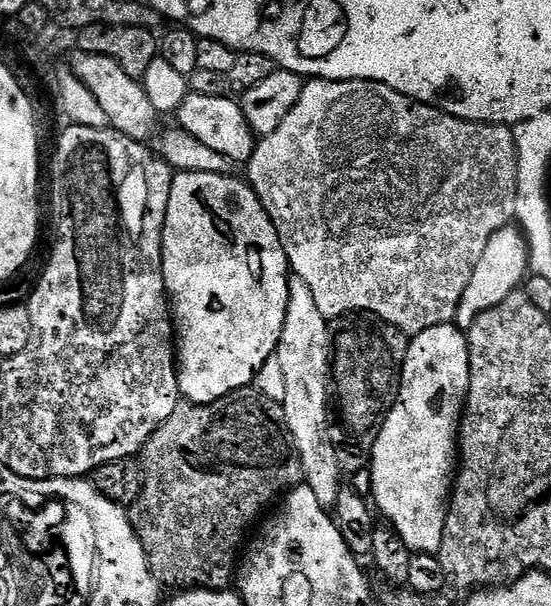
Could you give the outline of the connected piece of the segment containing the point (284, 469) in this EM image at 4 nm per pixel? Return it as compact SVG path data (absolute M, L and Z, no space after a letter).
M252 386L240 388L238 391L229 394L229 396L223 396L209 404L189 404L187 402L181 402L174 410L174 414L170 414L170 418L166 418L164 425L145 442L142 449L142 457L143 456L142 487L139 489L135 502L130 505L130 519L132 521L132 529L136 531L139 547L148 555L148 564L152 567L152 572L155 574L157 582L165 589L227 589L229 585L231 585L228 583L230 583L231 580L233 583L234 577L237 575L238 561L241 559L242 549L246 544L244 535L247 534L248 527L263 514L264 507L266 507L276 495L279 497L285 490L291 490L297 487L302 480L300 455L296 453L296 445L292 443L292 435L286 422L283 403L271 400Z

